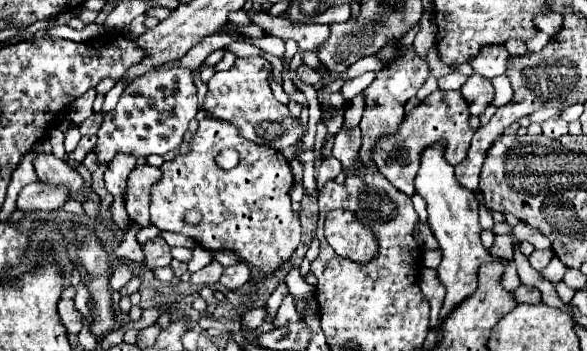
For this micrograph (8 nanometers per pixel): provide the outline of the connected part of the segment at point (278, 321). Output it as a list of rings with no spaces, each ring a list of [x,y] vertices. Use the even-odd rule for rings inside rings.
[[[288,293],[283,299],[283,303],[278,309],[273,321],[275,327],[283,327],[290,322],[296,322],[300,319],[293,299],[294,298],[290,293]]]

